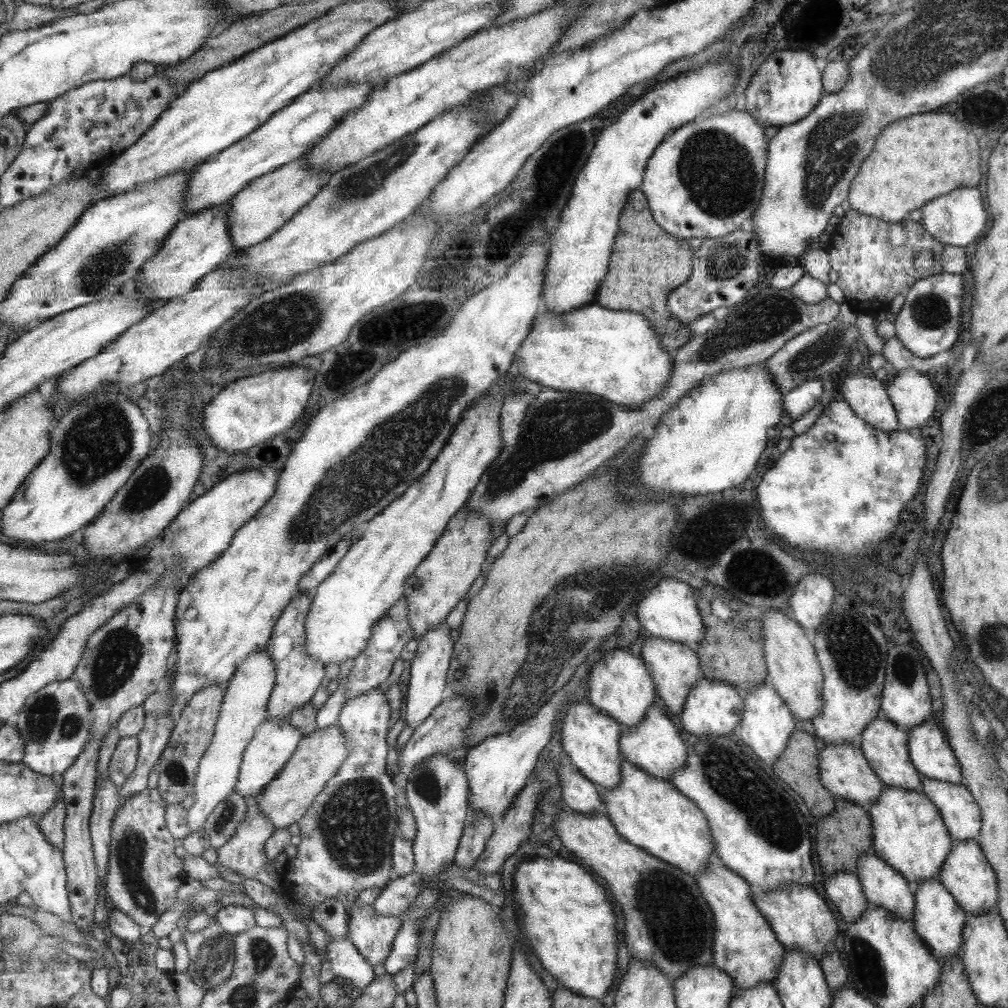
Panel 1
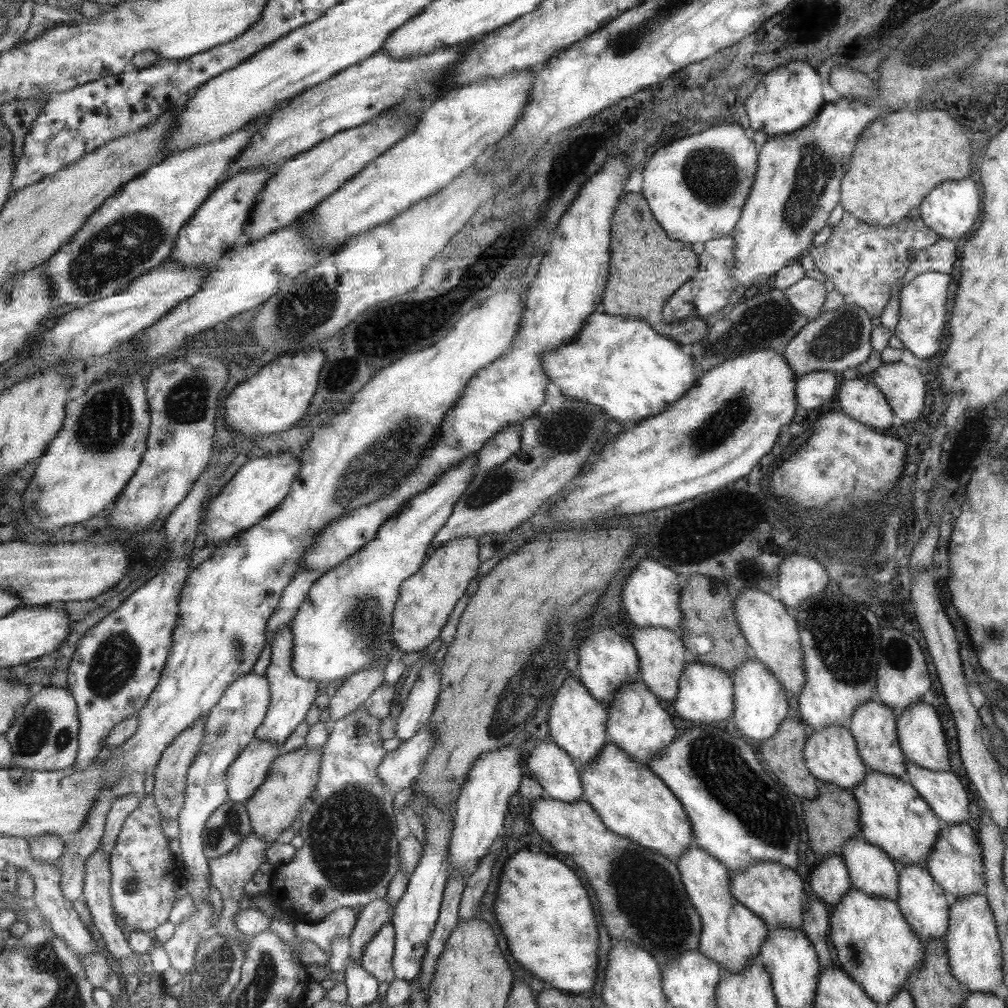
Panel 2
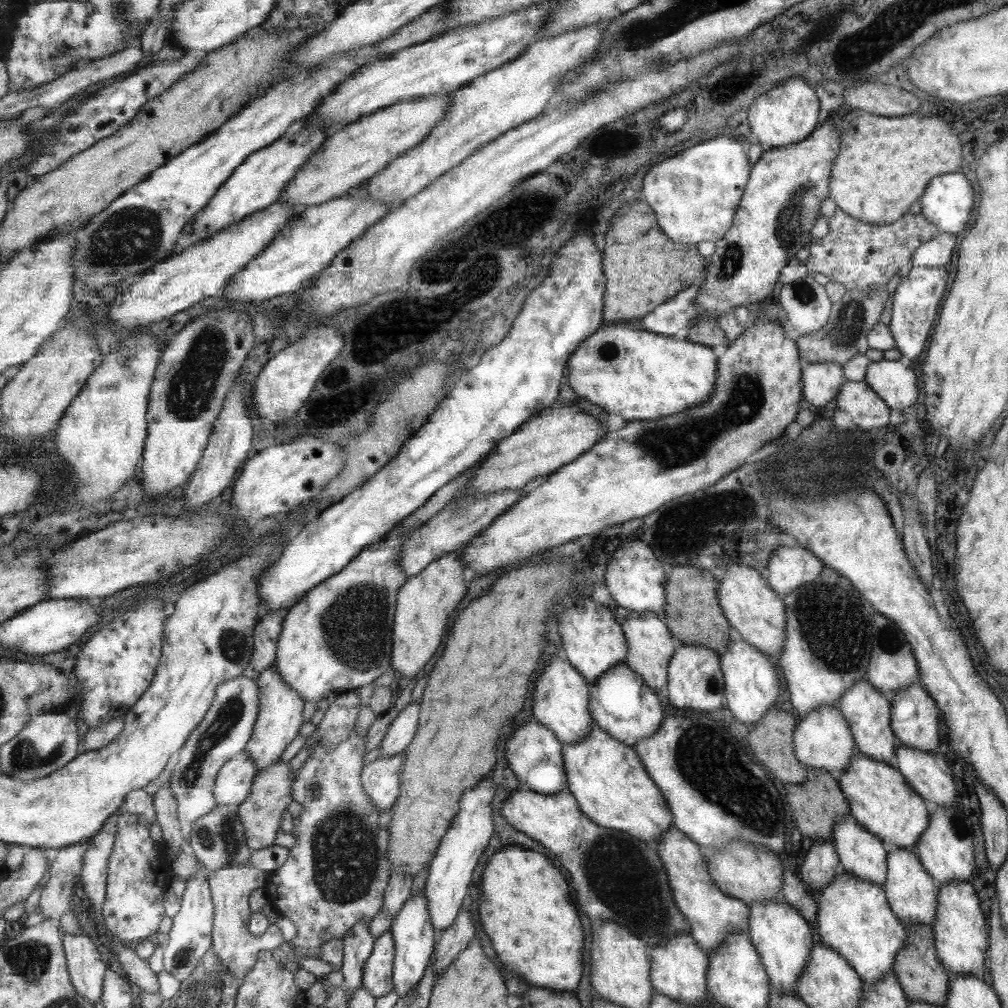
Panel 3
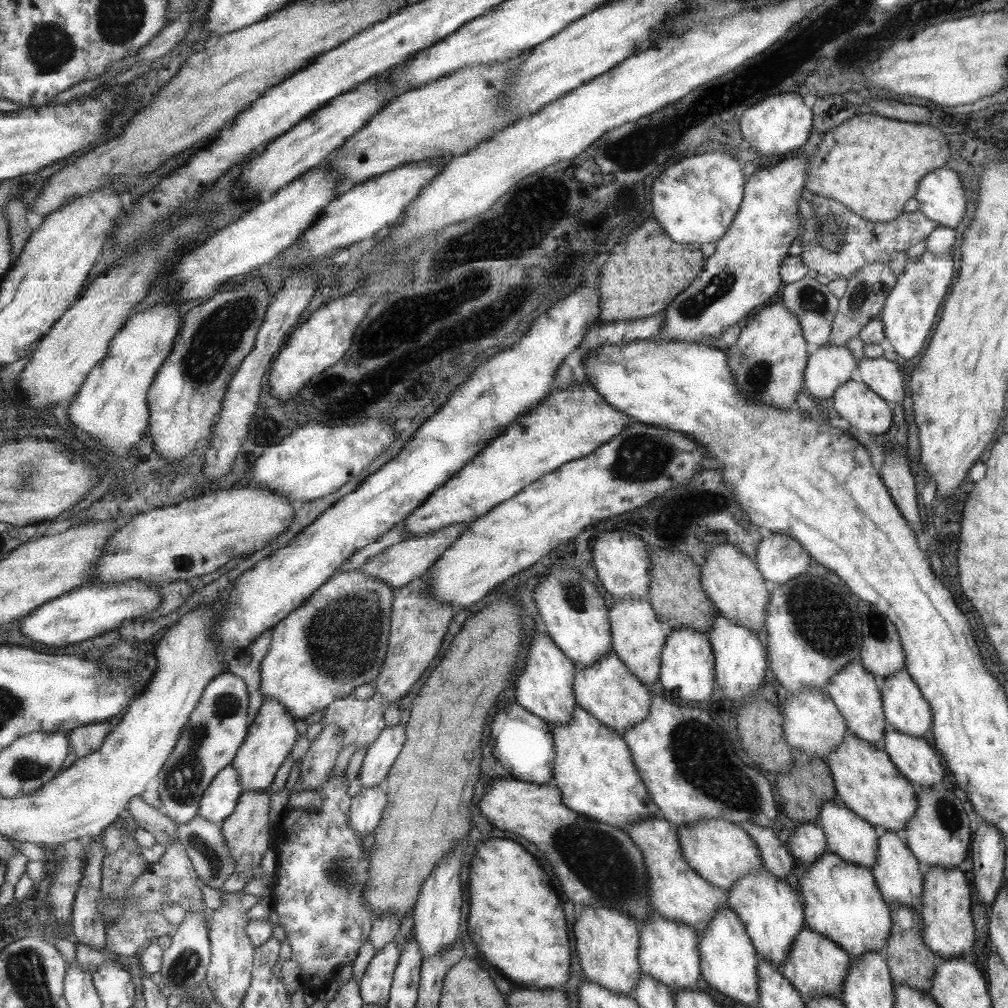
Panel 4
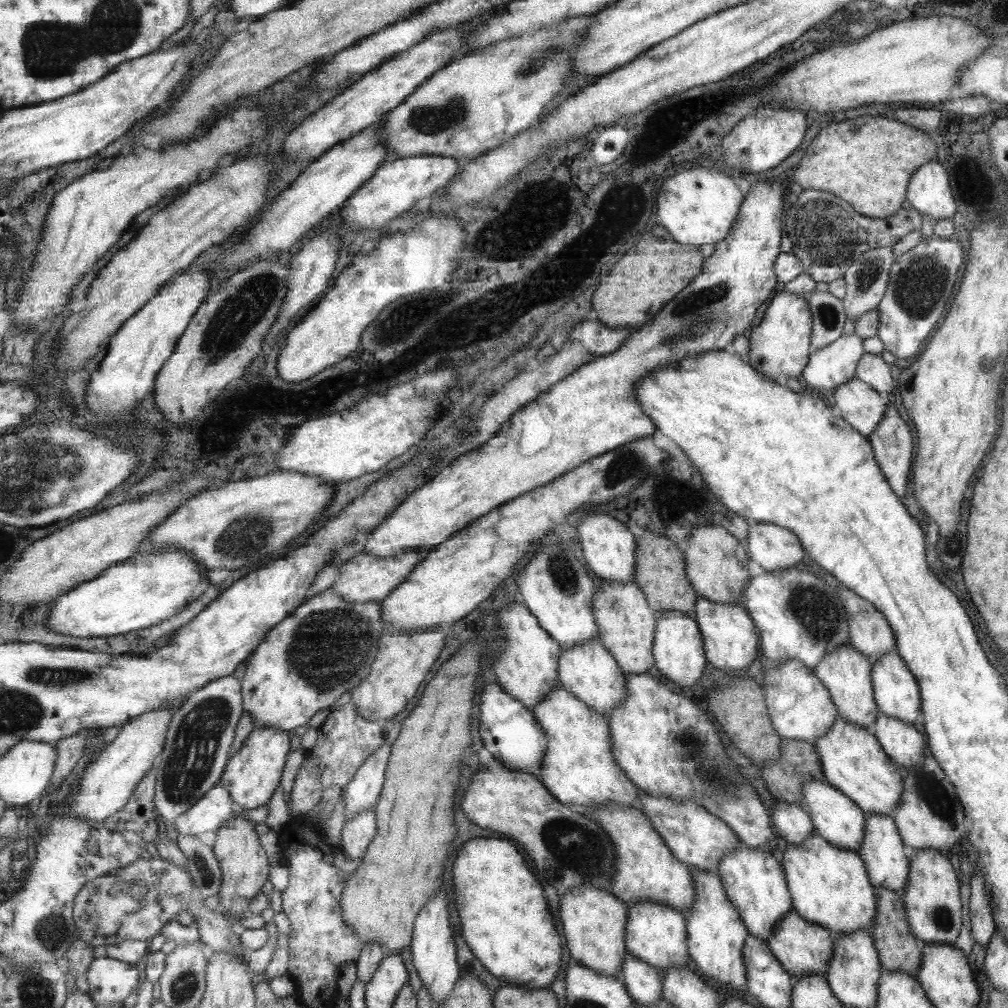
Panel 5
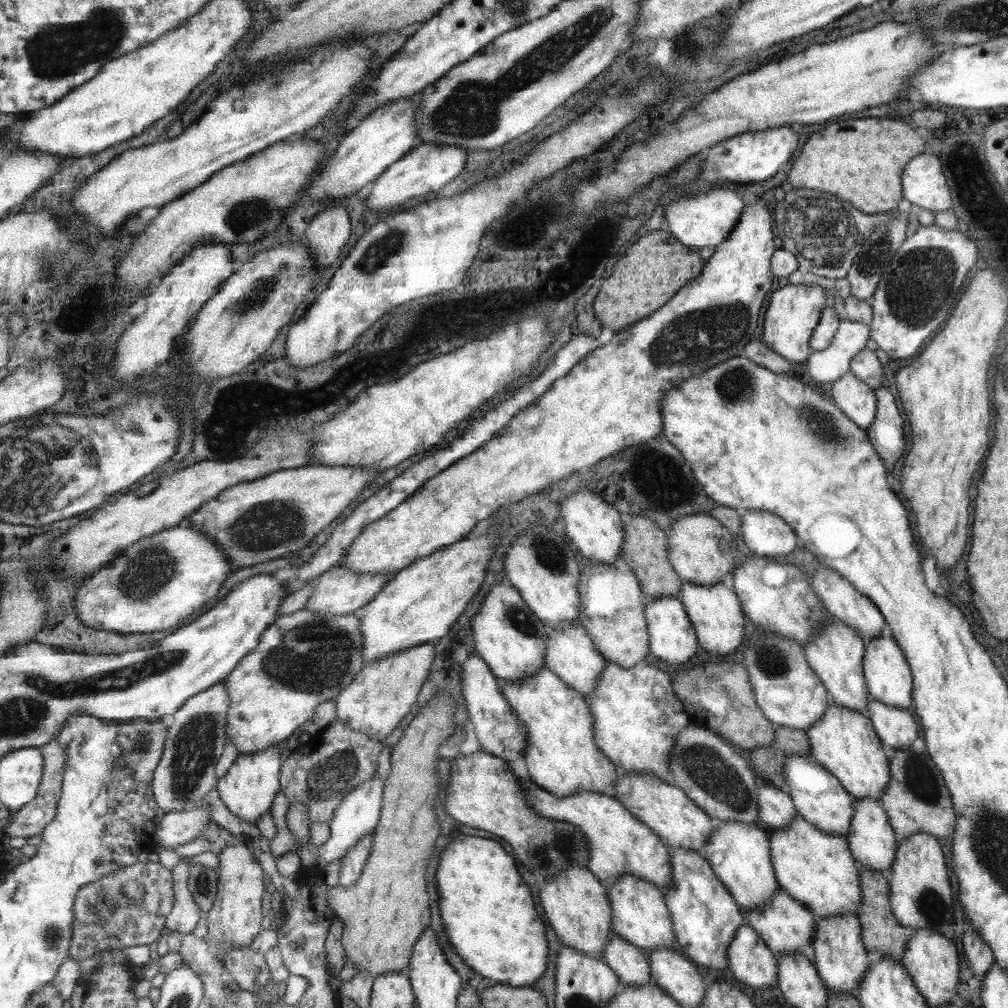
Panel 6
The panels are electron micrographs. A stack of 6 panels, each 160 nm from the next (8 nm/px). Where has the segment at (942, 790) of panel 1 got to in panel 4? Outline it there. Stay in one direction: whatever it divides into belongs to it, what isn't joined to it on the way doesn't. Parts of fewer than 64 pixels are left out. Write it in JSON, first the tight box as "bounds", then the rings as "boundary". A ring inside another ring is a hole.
{"bounds":[884,727,943,787],"boundary":[[[890,727],[890,731],[884,735],[884,739],[884,752],[888,754],[890,761],[896,765],[896,768],[908,781],[913,781],[913,784],[919,784],[921,787],[934,786],[937,785],[937,782],[941,782],[943,768],[941,768],[939,756],[923,737],[909,736]]]}

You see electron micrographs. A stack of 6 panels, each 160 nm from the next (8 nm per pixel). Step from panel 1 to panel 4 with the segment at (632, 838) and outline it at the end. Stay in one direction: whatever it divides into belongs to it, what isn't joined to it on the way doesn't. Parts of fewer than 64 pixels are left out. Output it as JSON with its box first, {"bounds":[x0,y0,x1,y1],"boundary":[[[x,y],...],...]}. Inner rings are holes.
{"bounds":[552,706,659,830],"boundary":[[[581,706],[575,709],[571,723],[552,727],[557,750],[553,784],[564,792],[564,803],[570,809],[621,830],[659,816],[659,809],[642,781],[621,733],[601,723]]]}

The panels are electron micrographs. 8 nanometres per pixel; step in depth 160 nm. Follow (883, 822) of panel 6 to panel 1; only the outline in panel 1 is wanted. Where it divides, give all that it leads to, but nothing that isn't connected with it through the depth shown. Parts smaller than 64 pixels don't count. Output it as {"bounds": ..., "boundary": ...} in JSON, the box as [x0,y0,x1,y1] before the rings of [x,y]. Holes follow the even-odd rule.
{"bounds":[912,879,969,962],"boundary":[[[937,879],[922,880],[912,885],[914,890],[914,917],[912,920],[915,931],[929,948],[938,962],[961,954],[962,930],[969,915],[956,903],[952,893]]]}

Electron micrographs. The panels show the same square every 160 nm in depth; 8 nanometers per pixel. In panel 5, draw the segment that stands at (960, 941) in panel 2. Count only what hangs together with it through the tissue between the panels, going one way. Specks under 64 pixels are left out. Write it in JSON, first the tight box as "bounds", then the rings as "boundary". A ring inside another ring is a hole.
{"bounds":[903,850,961,943],"boundary":[[[932,850],[910,852],[908,884],[903,891],[906,920],[923,943],[953,942],[961,930],[961,898],[957,876],[945,855]]]}

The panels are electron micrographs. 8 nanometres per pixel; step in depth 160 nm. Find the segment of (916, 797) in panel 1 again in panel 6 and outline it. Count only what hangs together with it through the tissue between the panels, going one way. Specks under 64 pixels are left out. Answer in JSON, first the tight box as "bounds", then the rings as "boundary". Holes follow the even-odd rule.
{"bounds":[805,705,890,801],"boundary":[[[829,705],[821,721],[805,733],[811,748],[810,758],[831,772],[852,797],[859,800],[868,797],[876,801],[882,798],[890,782],[889,752],[865,714]]]}

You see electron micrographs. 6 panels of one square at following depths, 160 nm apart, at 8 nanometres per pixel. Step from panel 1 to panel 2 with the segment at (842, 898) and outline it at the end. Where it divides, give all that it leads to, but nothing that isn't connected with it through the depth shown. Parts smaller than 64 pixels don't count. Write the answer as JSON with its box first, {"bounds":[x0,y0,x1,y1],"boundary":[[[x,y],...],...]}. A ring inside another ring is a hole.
{"bounds":[809,854,851,907],"boundary":[[[835,854],[821,858],[821,862],[809,876],[813,894],[817,894],[823,903],[832,907],[851,887],[845,863],[842,857]]]}

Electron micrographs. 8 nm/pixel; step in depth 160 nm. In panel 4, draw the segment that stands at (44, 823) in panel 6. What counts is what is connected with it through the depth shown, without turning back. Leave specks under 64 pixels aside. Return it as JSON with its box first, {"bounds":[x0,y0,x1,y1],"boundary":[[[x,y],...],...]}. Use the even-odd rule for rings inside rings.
{"bounds":[68,720,115,762],"boundary":[[[105,720],[101,724],[91,724],[68,732],[71,762],[99,751],[105,745],[107,737],[111,735],[115,723]]]}

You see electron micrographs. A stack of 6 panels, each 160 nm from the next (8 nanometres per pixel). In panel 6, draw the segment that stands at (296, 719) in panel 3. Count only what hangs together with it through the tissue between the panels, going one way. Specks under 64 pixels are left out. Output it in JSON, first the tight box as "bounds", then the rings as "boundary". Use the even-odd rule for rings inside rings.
{"bounds":[217,746,284,824],"boundary":[[[271,746],[267,750],[257,750],[257,752],[249,752],[247,756],[239,756],[229,772],[219,778],[217,789],[221,800],[233,814],[240,816],[241,820],[249,824],[257,824],[259,818],[263,818],[262,816],[271,811],[274,800],[282,788],[281,775],[284,766],[281,760],[282,747]]]}

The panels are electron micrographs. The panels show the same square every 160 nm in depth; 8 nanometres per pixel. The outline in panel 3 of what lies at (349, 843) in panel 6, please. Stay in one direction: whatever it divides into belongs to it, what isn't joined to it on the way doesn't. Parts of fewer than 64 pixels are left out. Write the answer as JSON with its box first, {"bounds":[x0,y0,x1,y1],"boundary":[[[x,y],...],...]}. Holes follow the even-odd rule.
{"bounds":[380,700,420,758],"boundary":[[[420,700],[410,703],[405,710],[401,711],[380,744],[381,756],[389,758],[389,756],[403,754],[416,738],[420,717]]]}

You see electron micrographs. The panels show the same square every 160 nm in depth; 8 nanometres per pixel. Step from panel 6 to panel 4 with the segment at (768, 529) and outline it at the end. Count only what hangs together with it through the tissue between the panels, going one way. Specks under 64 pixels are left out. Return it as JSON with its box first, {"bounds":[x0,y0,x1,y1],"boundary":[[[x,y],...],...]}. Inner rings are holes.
{"bounds":[755,534,811,585],"boundary":[[[784,534],[761,538],[755,556],[757,568],[771,585],[784,584],[804,574],[811,562],[803,546]]]}

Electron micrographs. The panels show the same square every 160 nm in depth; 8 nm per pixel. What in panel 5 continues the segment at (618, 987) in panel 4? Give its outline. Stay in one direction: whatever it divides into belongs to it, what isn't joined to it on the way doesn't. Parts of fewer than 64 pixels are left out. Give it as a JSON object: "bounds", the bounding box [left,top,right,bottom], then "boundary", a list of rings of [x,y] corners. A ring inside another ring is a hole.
{"bounds":[560,884,628,978],"boundary":[[[582,884],[565,894],[561,902],[560,920],[571,958],[575,958],[581,966],[596,970],[605,976],[613,978],[619,976],[623,958],[627,955],[628,909],[626,904],[619,901],[611,891]]]}

